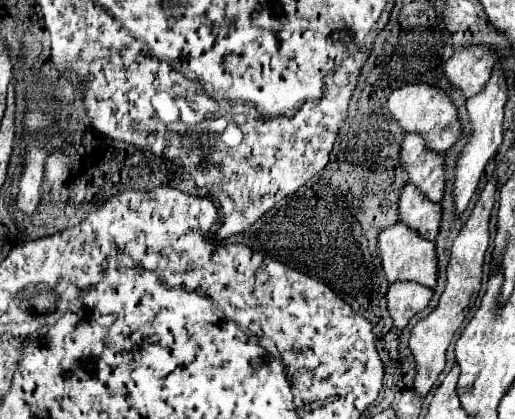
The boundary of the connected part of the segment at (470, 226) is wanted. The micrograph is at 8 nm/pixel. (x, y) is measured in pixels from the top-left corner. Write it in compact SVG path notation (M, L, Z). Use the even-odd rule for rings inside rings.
M496 175L488 179L484 191L480 193L480 199L472 211L472 215L468 217L468 221L462 225L458 237L454 239L454 245L452 245L452 255L450 255L450 263L448 263L448 283L446 283L446 289L438 301L438 307L426 317L422 319L420 323L414 325L412 329L412 337L410 337L410 351L416 359L416 383L414 383L414 389L420 393L420 395L426 395L434 381L438 379L438 375L444 371L444 355L446 355L446 349L454 337L454 333L460 329L462 321L466 319L470 307L474 305L474 299L480 291L480 285L482 285L482 265L484 265L484 255L486 255L486 249L490 245L490 215L492 215L492 209L494 209L494 201L496 201Z

